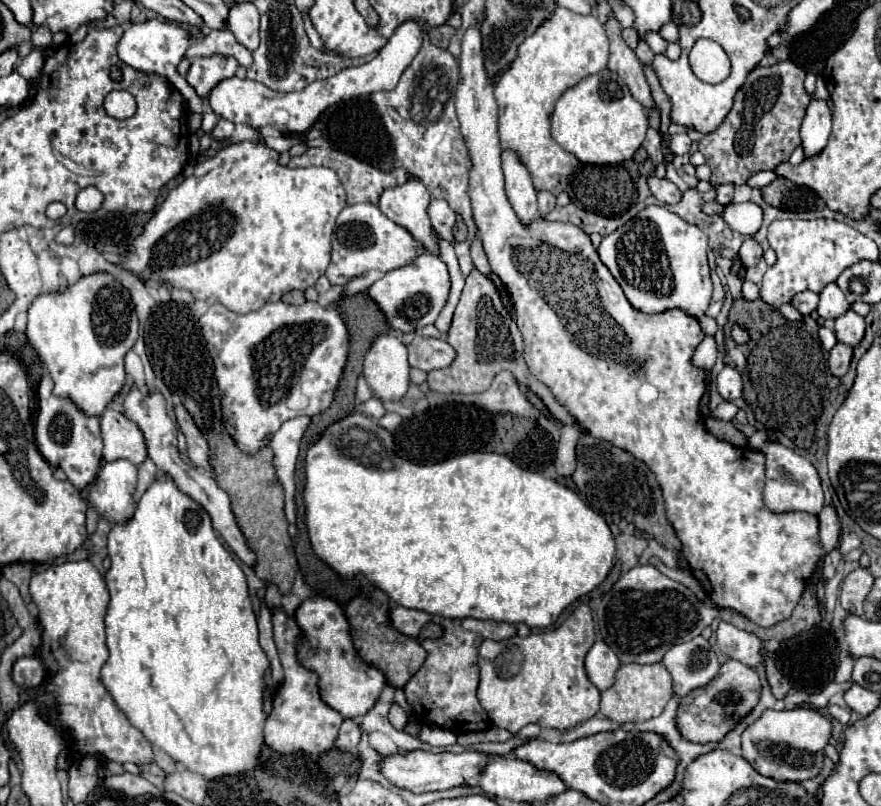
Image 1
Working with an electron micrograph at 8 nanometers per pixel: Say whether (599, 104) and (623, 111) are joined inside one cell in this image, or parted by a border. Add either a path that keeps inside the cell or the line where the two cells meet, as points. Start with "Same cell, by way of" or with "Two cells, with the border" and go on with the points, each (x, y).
Same cell, by way of (612, 114)

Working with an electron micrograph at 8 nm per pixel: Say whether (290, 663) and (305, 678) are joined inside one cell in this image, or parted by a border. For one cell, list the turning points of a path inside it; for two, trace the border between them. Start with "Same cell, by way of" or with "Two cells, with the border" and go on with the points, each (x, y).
Same cell, by way of (293, 674)

